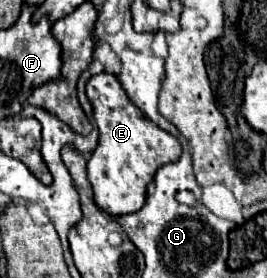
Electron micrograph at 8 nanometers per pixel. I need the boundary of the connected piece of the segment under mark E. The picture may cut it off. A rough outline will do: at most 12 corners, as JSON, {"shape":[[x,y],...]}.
{"shape":[[115,74],[87,84],[99,144],[87,160],[97,206],[137,212],[179,140]]}

